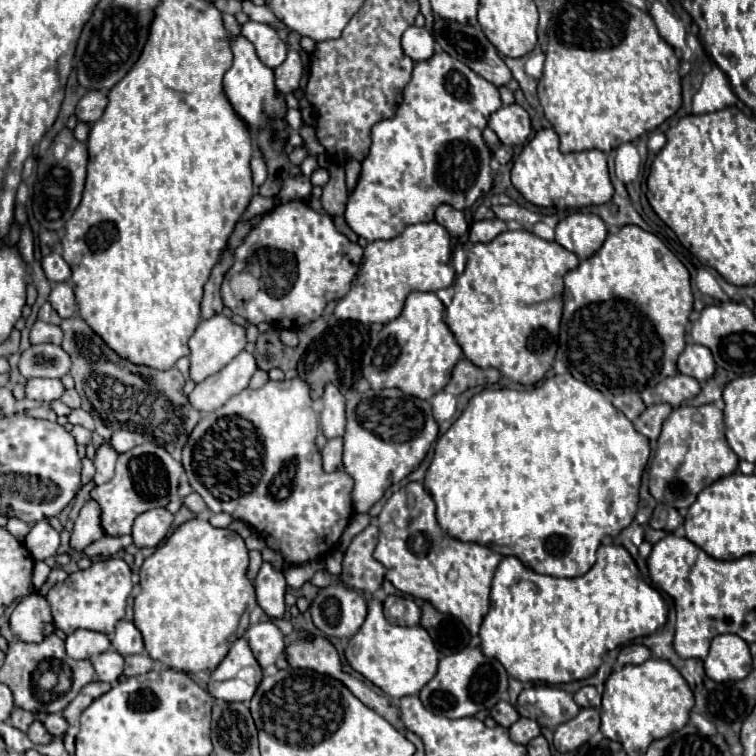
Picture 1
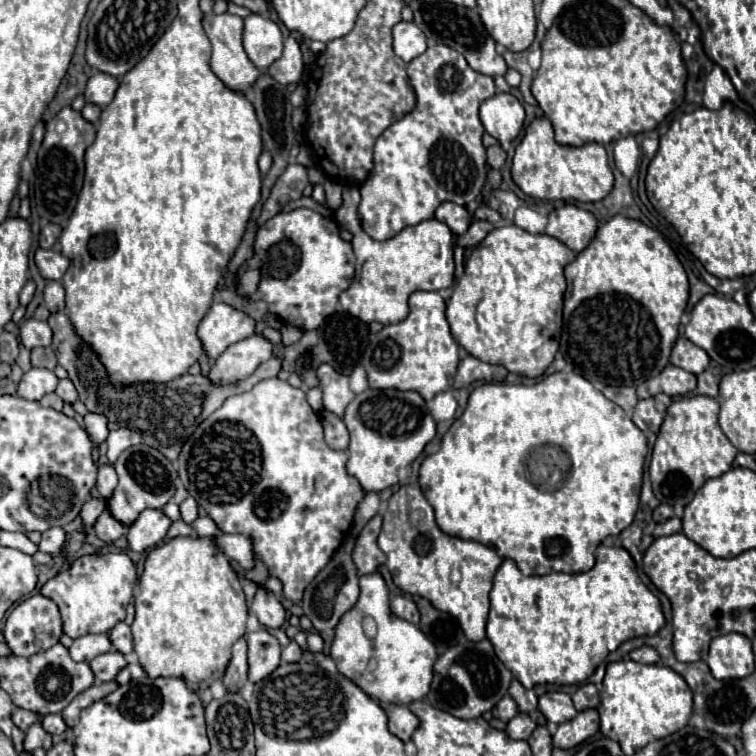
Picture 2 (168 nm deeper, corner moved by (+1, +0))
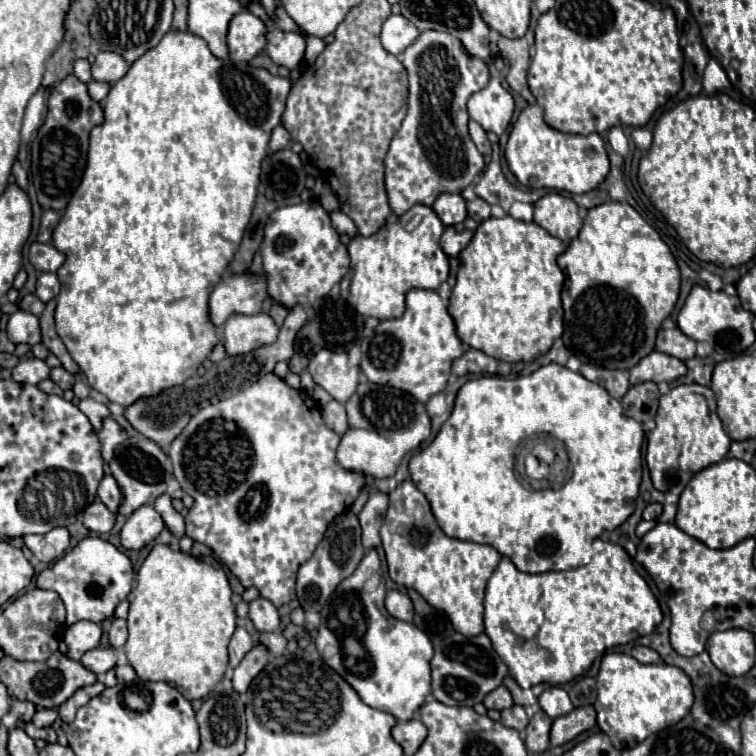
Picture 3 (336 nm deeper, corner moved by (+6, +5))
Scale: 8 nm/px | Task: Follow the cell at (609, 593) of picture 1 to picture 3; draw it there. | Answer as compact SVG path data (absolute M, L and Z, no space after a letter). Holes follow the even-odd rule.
M595 539L593 551L595 553L589 565L537 575L519 571L507 557L503 557L487 581L483 602L484 632L489 635L497 655L501 655L503 663L509 667L511 677L523 689L529 689L537 683L565 685L583 675L597 655L615 645L625 645L649 635L661 623L661 607L645 579L635 571L627 551L621 545L601 539Z

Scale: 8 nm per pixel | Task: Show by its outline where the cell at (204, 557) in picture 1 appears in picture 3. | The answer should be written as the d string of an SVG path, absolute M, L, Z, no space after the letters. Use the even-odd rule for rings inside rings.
M155 545L137 573L137 585L127 597L129 606L129 639L125 655L141 681L165 681L179 689L185 699L203 699L223 679L227 671L227 643L235 631L235 607L231 587L223 567L211 567L201 557L191 557L181 551L171 551L167 545Z

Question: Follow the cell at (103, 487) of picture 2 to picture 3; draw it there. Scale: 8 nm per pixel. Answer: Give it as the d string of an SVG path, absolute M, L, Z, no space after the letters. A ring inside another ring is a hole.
M105 475L103 477L97 495L107 505L107 509L117 515L117 509L119 509L119 503L121 503L121 489L119 489L117 481L111 475Z

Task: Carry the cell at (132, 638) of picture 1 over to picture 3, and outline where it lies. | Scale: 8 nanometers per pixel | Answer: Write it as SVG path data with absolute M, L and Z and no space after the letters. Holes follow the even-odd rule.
M115 619L109 631L109 643L113 649L121 649L127 641L127 623L125 619Z

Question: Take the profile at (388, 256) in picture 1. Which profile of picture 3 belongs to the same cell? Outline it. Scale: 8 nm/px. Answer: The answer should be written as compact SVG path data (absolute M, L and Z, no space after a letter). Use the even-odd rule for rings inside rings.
M415 205L391 219L371 237L357 235L349 243L351 273L341 281L341 297L361 315L383 319L401 317L409 289L437 289L449 275L449 259L439 245L445 225L427 205Z

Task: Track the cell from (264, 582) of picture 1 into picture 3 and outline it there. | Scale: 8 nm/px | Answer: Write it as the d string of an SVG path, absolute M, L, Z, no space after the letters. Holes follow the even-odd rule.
M257 597L249 603L249 617L259 633L273 633L279 629L279 613L267 599Z

